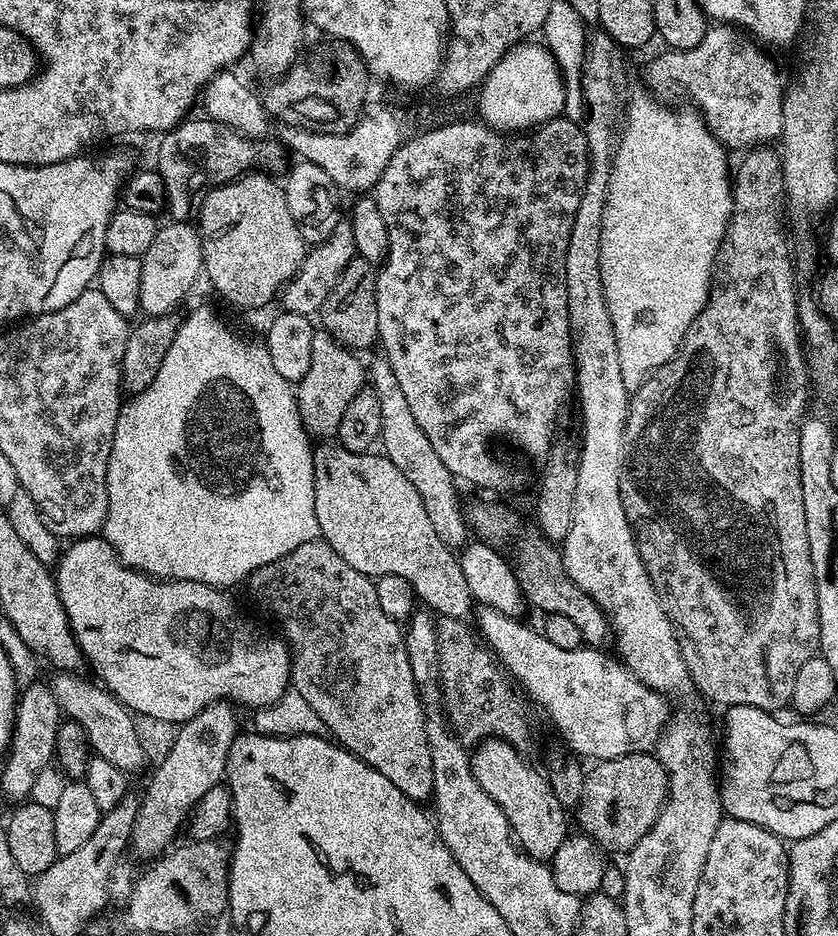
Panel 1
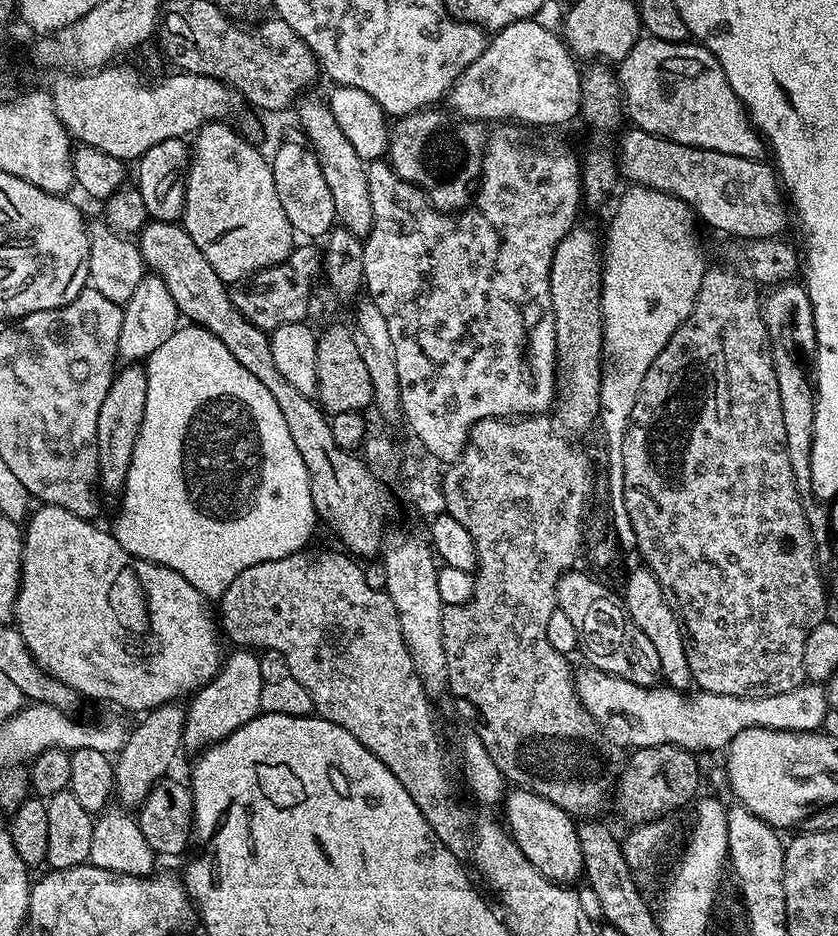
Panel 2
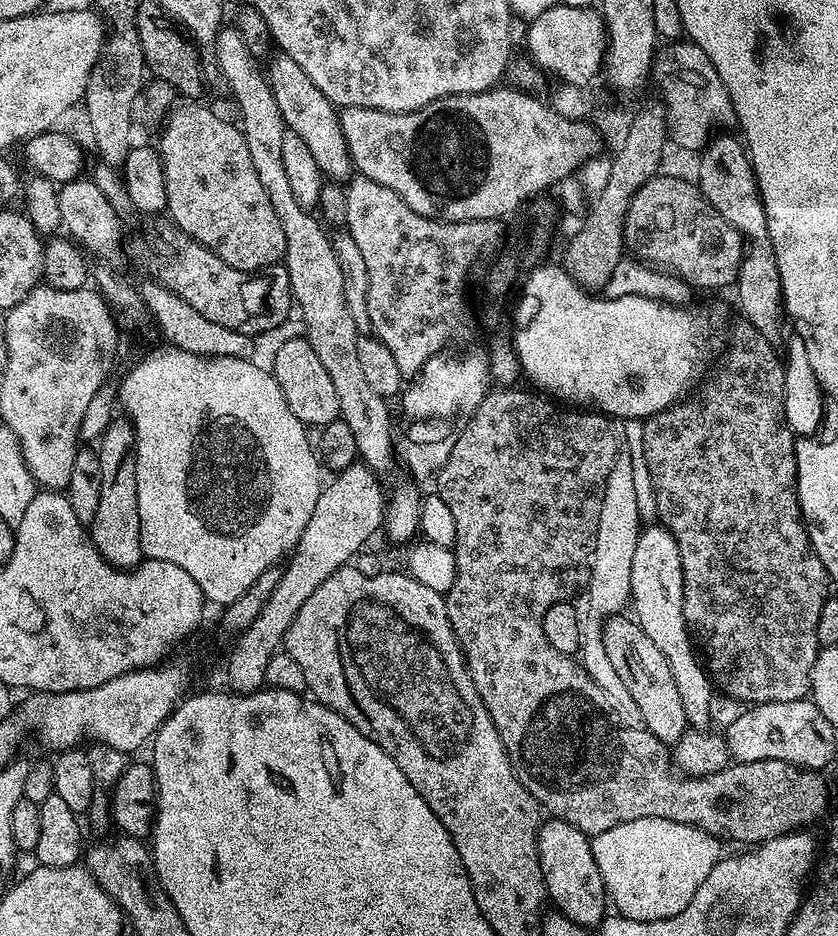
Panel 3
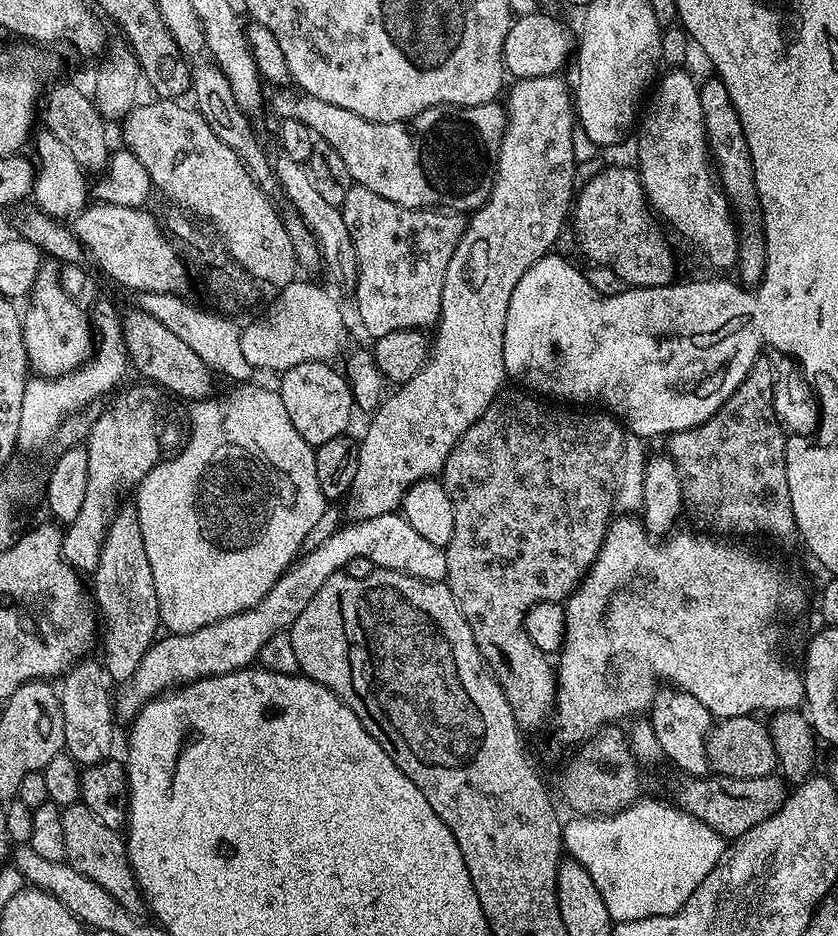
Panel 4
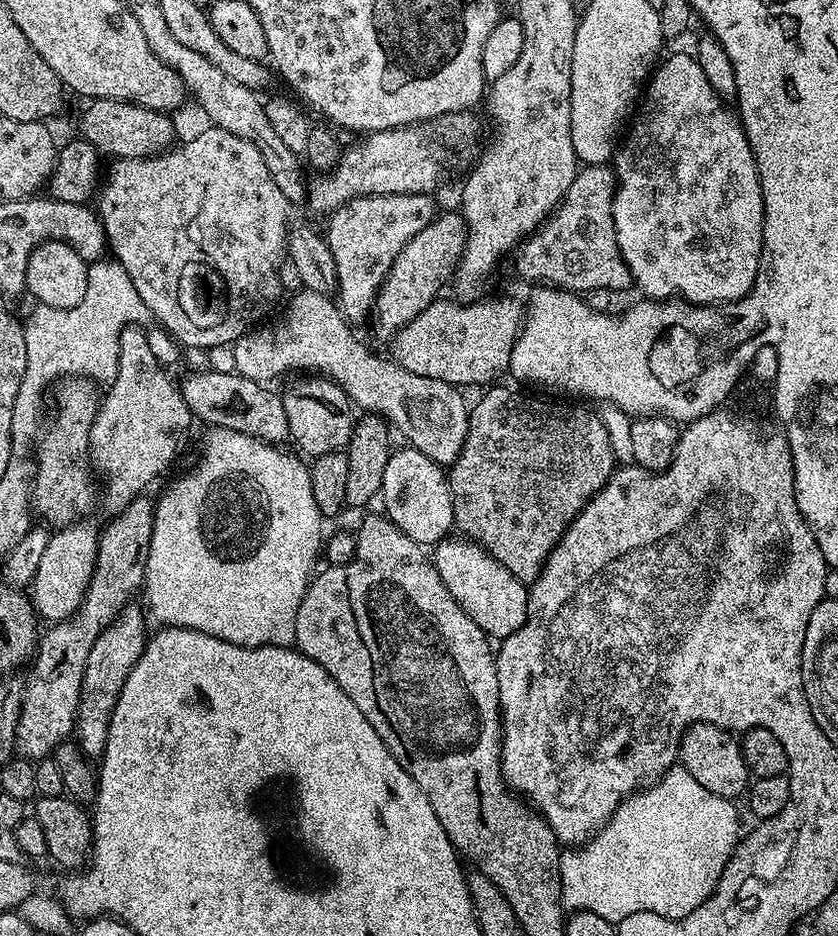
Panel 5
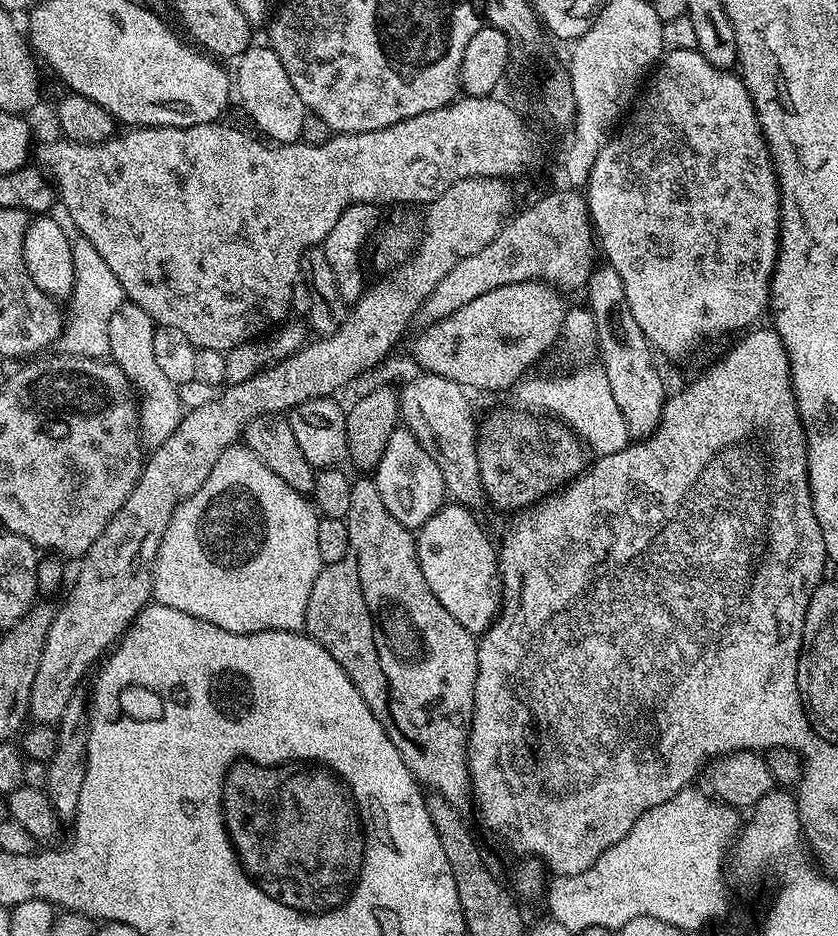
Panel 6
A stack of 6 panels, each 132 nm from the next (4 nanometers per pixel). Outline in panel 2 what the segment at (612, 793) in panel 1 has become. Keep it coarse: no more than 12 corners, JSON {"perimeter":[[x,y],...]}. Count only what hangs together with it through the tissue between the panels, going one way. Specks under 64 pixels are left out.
{"perimeter":[[635,749],[614,789],[628,826],[663,821],[697,799],[697,757]]}

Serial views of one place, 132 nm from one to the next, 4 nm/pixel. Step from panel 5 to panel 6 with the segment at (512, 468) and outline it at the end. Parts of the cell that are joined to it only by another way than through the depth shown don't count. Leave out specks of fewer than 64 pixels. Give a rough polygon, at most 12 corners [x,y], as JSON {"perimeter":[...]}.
{"perimeter":[[531,410],[478,428],[487,503],[515,514],[586,468],[568,425]]}

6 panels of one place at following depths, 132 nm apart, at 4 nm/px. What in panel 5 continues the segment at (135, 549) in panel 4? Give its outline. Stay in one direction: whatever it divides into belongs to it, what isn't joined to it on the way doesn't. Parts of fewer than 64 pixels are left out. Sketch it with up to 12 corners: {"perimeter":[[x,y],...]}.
{"perimeter":[[129,602],[98,634],[82,674],[74,742],[103,757],[110,718],[146,643]]}

